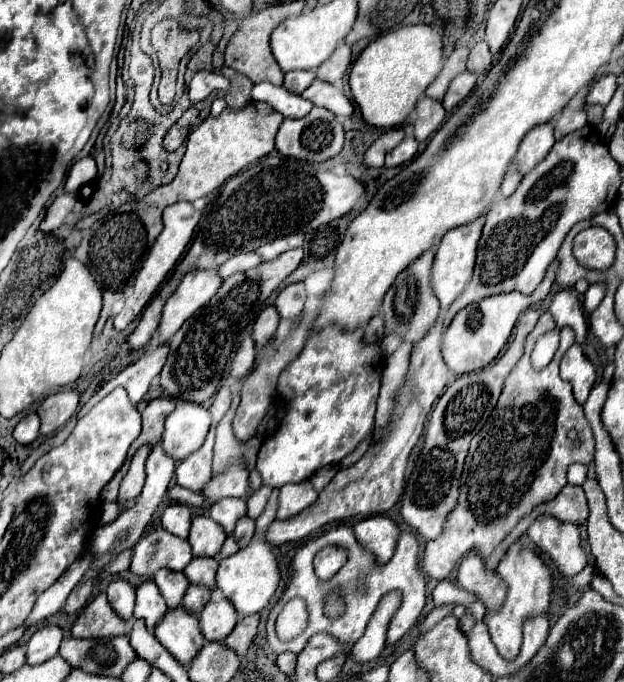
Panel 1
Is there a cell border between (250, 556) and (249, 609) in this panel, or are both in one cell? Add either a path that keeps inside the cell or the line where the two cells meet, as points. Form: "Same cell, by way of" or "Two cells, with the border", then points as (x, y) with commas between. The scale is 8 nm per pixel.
Same cell, by way of (243, 583)

